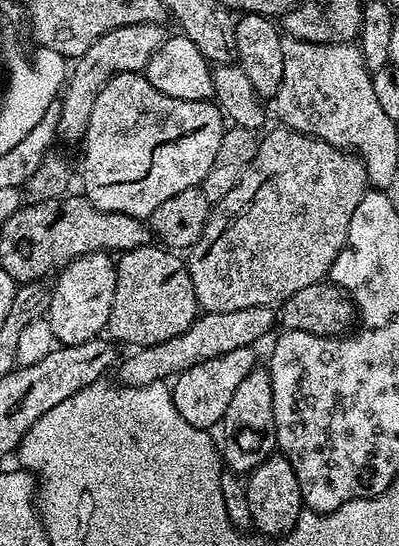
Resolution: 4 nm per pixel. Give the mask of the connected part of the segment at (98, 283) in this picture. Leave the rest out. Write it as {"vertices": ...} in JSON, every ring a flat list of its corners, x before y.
{"vertices":[[97,250,74,258,57,271,50,292,50,307,44,317,52,324,55,343,64,346,84,344,106,330,112,312,112,296,116,296,116,262,105,250]]}

